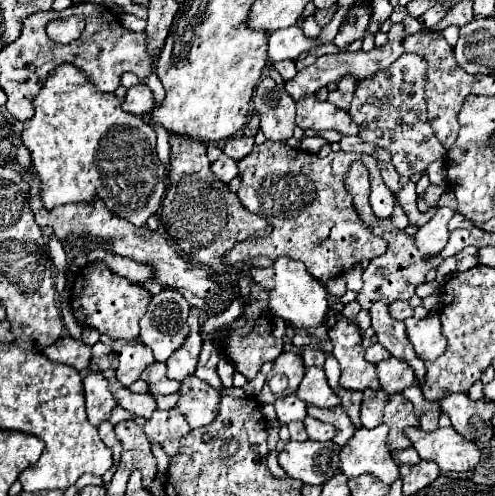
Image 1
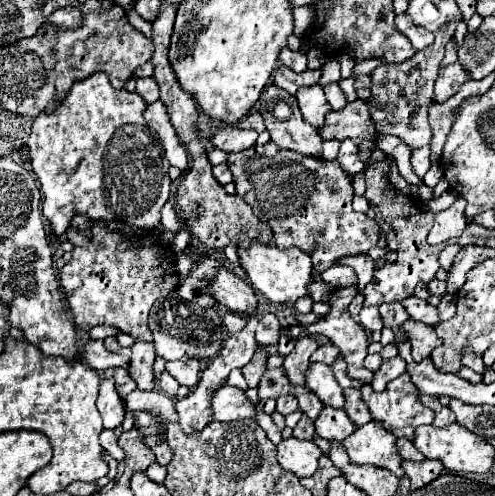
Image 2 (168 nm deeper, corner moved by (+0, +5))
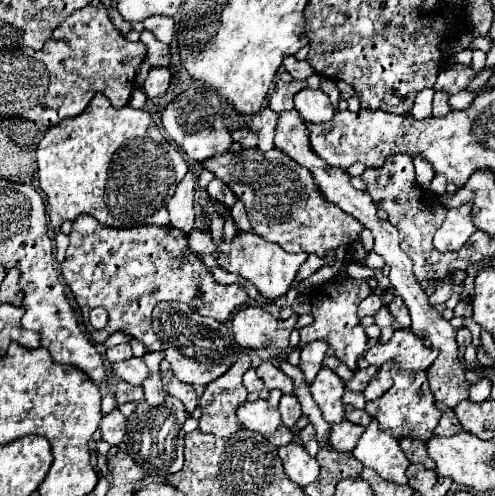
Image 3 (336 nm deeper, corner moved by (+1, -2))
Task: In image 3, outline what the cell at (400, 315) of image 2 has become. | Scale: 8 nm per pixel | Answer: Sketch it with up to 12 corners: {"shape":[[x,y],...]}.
{"shape":[[399,296],[389,304],[391,314],[403,328],[411,326],[407,306]]}

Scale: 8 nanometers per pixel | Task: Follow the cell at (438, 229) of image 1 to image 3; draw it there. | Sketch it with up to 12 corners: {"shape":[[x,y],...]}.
{"shape":[[471,204],[451,208],[433,244],[459,250],[477,230]]}

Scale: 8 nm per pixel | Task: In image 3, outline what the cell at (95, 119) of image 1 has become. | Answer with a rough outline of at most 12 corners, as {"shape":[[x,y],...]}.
{"shape":[[97,94],[37,146],[49,224],[167,226],[189,170]]}

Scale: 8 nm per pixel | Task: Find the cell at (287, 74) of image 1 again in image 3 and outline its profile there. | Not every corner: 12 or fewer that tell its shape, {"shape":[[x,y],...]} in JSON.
{"shape":[[287,56],[283,66],[295,80],[305,80],[315,70],[295,56]]}

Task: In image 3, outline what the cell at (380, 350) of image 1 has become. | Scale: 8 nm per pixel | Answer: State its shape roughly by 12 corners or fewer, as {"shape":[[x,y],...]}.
{"shape":[[377,366],[355,370],[355,376],[345,382],[347,390],[363,392],[375,376]]}

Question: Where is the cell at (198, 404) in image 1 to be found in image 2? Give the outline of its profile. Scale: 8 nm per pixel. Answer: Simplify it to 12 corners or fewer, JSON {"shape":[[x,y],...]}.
{"shape":[[222,385],[212,393],[212,421],[254,417],[242,389]]}

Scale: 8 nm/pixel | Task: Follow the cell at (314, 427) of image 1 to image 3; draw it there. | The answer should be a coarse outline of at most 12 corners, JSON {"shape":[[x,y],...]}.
{"shape":[[349,420],[331,426],[331,448],[351,452],[363,432]]}

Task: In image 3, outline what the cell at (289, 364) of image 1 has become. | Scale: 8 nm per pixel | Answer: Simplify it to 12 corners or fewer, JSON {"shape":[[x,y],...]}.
{"shape":[[325,340],[301,348],[301,364],[309,384],[321,370],[329,344]]}

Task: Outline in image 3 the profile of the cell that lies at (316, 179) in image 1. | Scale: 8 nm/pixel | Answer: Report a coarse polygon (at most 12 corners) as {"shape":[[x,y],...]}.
{"shape":[[285,152],[201,166],[241,198],[253,232],[323,258],[363,224],[325,202]]}

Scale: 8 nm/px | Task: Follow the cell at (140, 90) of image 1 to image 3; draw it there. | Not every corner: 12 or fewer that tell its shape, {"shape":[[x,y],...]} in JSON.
{"shape":[[151,68],[145,80],[147,98],[165,94],[169,68]]}

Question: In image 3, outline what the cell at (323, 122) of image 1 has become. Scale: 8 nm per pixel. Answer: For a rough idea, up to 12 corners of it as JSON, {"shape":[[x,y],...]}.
{"shape":[[303,88],[295,108],[305,122],[327,122],[335,108],[323,90]]}

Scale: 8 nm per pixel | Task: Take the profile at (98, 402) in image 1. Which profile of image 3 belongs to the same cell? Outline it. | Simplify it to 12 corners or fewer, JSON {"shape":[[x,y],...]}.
{"shape":[[107,414],[99,428],[109,446],[119,446],[125,436],[125,416]]}

